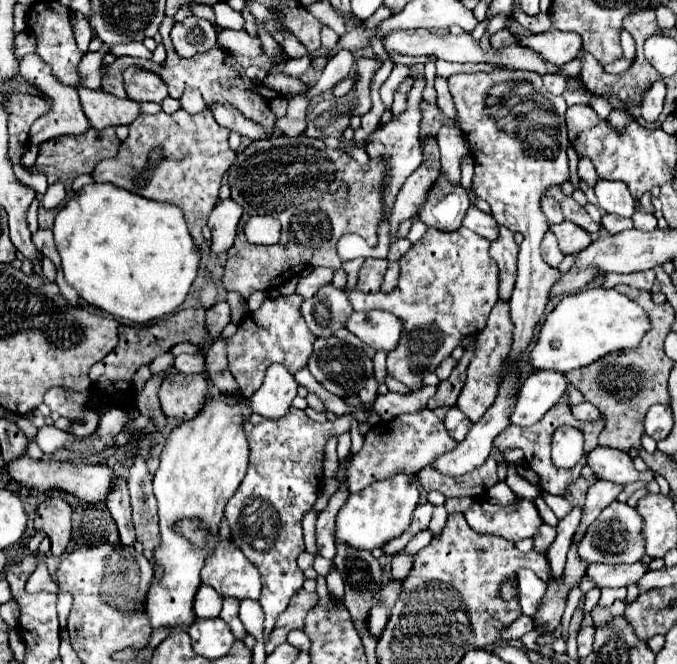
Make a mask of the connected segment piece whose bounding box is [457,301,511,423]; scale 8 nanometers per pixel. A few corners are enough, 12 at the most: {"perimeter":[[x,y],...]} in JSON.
{"perimeter":[[509,303],[477,335],[457,407],[477,423],[497,397],[511,349]]}

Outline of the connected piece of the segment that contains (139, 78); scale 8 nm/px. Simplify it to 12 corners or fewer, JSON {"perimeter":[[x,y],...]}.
{"perimeter":[[125,69],[127,97],[161,103],[167,87],[155,73]]}

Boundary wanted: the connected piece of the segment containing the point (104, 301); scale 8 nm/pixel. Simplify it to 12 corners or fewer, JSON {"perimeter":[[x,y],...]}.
{"perimeter":[[93,183],[57,213],[67,283],[139,325],[201,261],[179,207]]}

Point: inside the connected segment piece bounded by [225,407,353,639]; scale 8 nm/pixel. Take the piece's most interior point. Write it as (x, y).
(286, 461)

